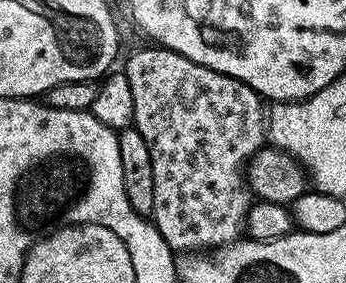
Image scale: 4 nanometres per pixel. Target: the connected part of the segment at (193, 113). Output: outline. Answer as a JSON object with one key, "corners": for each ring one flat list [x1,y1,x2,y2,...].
{"corners":[[145,44,142,50,131,51,129,59,123,66,123,72,127,76,127,80,131,80,131,92,135,95,133,126,139,132,139,136,143,136,143,140,147,140,147,148,151,148,151,172,155,172,155,204,151,221,163,236,163,240,169,245,169,249,174,252,209,252,214,248,238,241,239,235,245,228,245,217,249,214,249,207,255,201,247,181,249,159,267,142,267,106,261,95,256,94,247,84,243,84,223,72,215,72,203,64,195,64,191,60,187,60,187,56,179,56,179,52,166,50,165,47,156,44]]}

